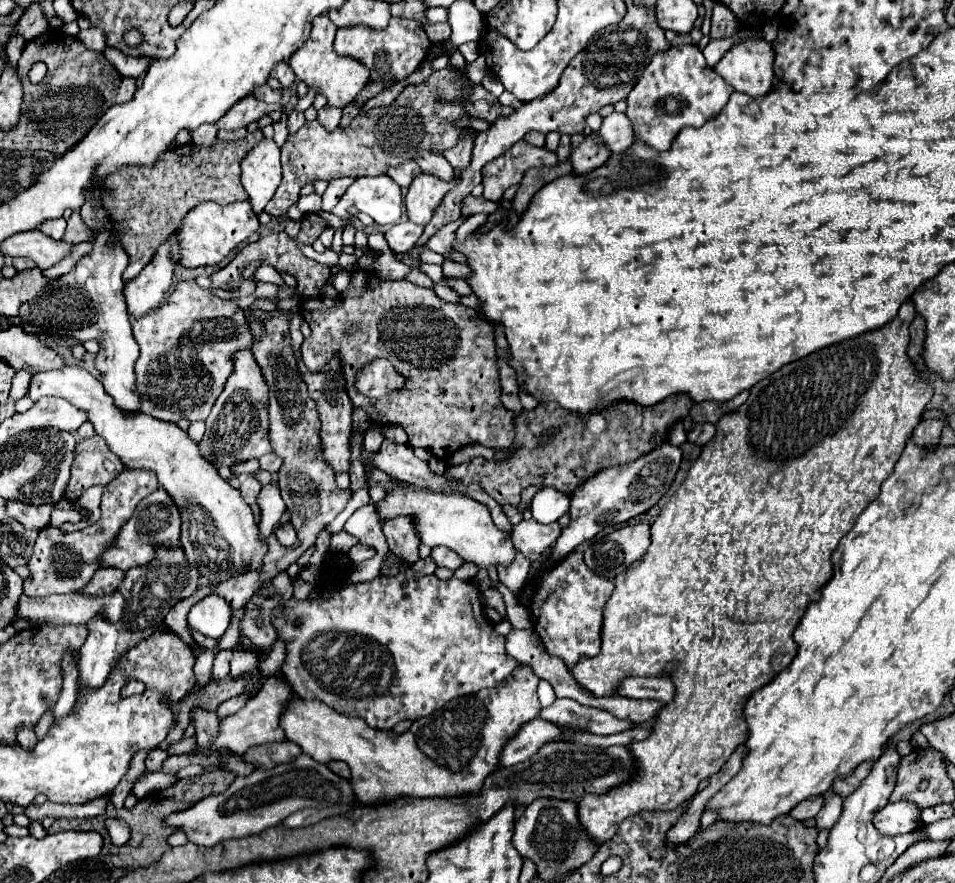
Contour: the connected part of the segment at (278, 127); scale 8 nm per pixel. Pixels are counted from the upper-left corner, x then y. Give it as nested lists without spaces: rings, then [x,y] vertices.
[[[282,112],[280,120],[274,122],[274,140],[278,142],[278,146],[282,146],[286,142],[286,136],[288,136],[288,130],[286,130],[286,114]]]

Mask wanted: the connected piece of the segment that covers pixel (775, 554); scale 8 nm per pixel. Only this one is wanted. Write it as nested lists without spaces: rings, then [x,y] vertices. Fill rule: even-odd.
[[[908,300],[900,310],[898,316],[886,324],[884,328],[866,332],[862,336],[844,340],[840,344],[828,346],[824,350],[818,350],[806,358],[800,358],[796,362],[786,364],[778,372],[770,374],[768,378],[760,380],[756,386],[750,388],[748,400],[730,414],[724,414],[720,422],[716,424],[716,436],[702,446],[702,454],[692,464],[686,480],[678,488],[678,492],[668,500],[668,504],[662,508],[660,516],[652,524],[652,544],[648,552],[634,562],[628,570],[616,576],[616,588],[610,596],[610,600],[604,606],[604,620],[602,620],[602,648],[600,654],[594,658],[580,658],[576,666],[570,668],[574,680],[586,688],[588,692],[596,696],[612,696],[616,694],[620,682],[630,676],[668,676],[676,688],[674,700],[664,704],[656,712],[656,722],[652,728],[652,734],[646,740],[632,742],[628,750],[632,750],[632,758],[636,760],[636,778],[628,782],[628,786],[618,786],[616,790],[610,790],[608,794],[586,794],[578,804],[578,818],[584,830],[588,830],[588,836],[594,842],[604,844],[608,838],[616,834],[616,826],[620,820],[644,812],[644,810],[674,810],[682,802],[686,802],[690,796],[696,794],[700,780],[716,774],[724,762],[732,756],[732,752],[744,744],[746,740],[746,726],[740,720],[740,710],[744,706],[744,698],[748,698],[754,690],[768,684],[780,670],[784,670],[794,654],[796,644],[792,638],[794,628],[798,626],[808,602],[818,598],[818,588],[824,586],[824,582],[832,576],[832,562],[830,556],[838,542],[852,530],[856,518],[864,512],[864,508],[872,502],[874,496],[880,494],[882,482],[892,474],[896,460],[900,458],[908,436],[912,430],[920,424],[922,410],[928,404],[932,396],[932,388],[918,380],[914,366],[910,358],[906,356],[908,346],[908,326],[914,320],[914,304]],[[676,662],[676,670],[666,672],[664,668]]]

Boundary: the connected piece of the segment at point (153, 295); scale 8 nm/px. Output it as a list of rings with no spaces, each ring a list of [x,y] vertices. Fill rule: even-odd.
[[[176,232],[166,238],[156,250],[152,262],[124,286],[124,296],[128,302],[128,314],[142,318],[156,310],[164,298],[164,292],[172,284],[174,270],[180,260],[180,242]]]

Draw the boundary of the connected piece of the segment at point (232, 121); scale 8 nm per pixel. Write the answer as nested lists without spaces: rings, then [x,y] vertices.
[[[248,96],[240,100],[236,106],[232,106],[232,110],[228,110],[228,114],[224,114],[224,118],[216,122],[216,126],[220,130],[240,130],[252,122],[258,122],[262,116],[268,116],[280,110],[282,110],[282,104],[264,104],[254,96]]]

